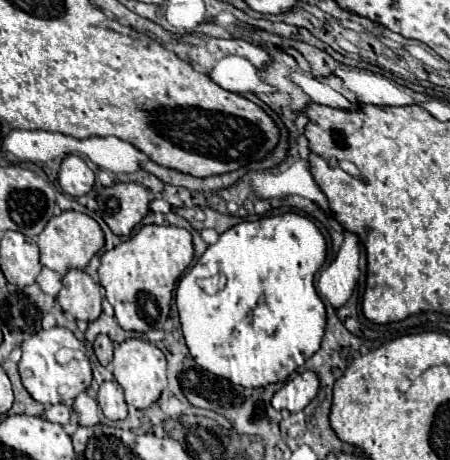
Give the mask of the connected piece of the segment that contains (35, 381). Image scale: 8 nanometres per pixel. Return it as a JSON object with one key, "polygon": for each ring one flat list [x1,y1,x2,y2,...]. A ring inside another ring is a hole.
{"polygon":[[55,326,41,330,23,342,23,356,18,363,18,371,25,390,41,404,55,404,73,400,79,392,85,392,91,384,91,366,85,356,85,346,79,342,71,330],[65,352,67,358,61,362,59,354]]}

